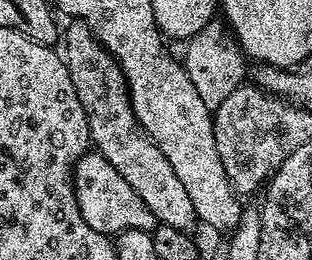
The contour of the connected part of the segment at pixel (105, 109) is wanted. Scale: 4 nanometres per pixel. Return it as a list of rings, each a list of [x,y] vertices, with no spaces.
[[[72,23],[69,27],[68,42],[62,48],[62,56],[68,62],[70,83],[74,83],[74,91],[78,91],[78,103],[82,103],[82,111],[86,111],[88,135],[95,152],[101,153],[110,167],[114,167],[114,171],[118,171],[118,175],[138,191],[138,199],[150,207],[159,224],[195,230],[198,218],[194,203],[190,203],[186,187],[182,187],[166,155],[158,151],[154,139],[150,139],[148,132],[138,123],[120,65],[83,23]]]

